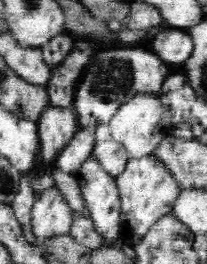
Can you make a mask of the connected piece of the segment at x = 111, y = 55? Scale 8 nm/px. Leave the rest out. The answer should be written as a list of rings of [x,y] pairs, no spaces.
[[[140,45],[131,48],[110,49],[101,51],[85,67],[81,83],[77,87],[73,105],[79,112],[79,125],[82,128],[100,123],[109,123],[111,116],[136,93],[157,92],[161,82],[168,76],[167,64],[153,52]]]

